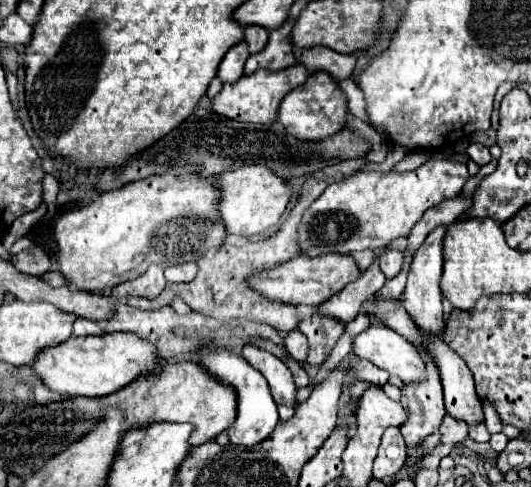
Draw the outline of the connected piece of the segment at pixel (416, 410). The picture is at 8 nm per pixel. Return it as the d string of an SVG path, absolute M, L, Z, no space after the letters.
M420 354L426 362L426 382L420 384L410 384L402 388L402 406L408 410L408 420L404 426L400 426L402 436L408 444L408 462L416 462L422 458L422 452L416 448L416 444L438 430L446 410L444 410L444 400L442 400L442 384L438 370L434 368L432 360L424 354Z

